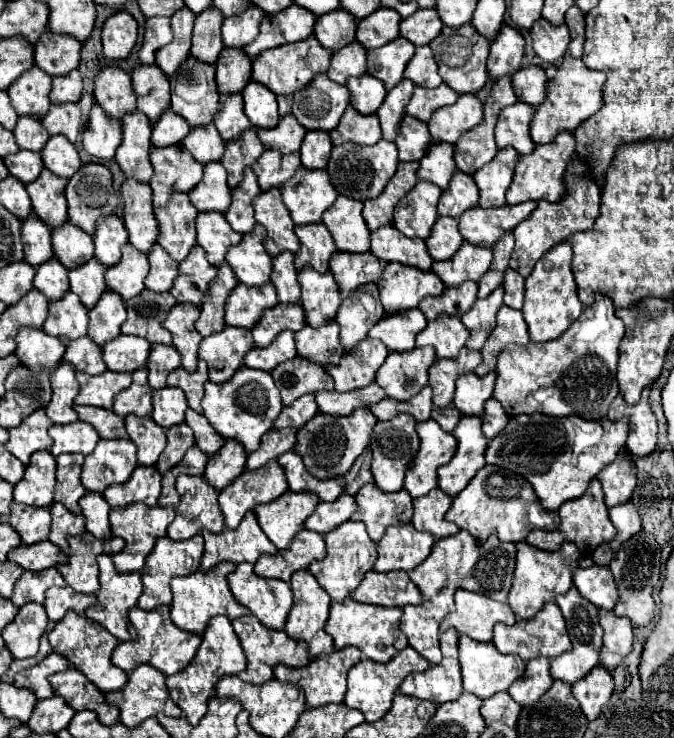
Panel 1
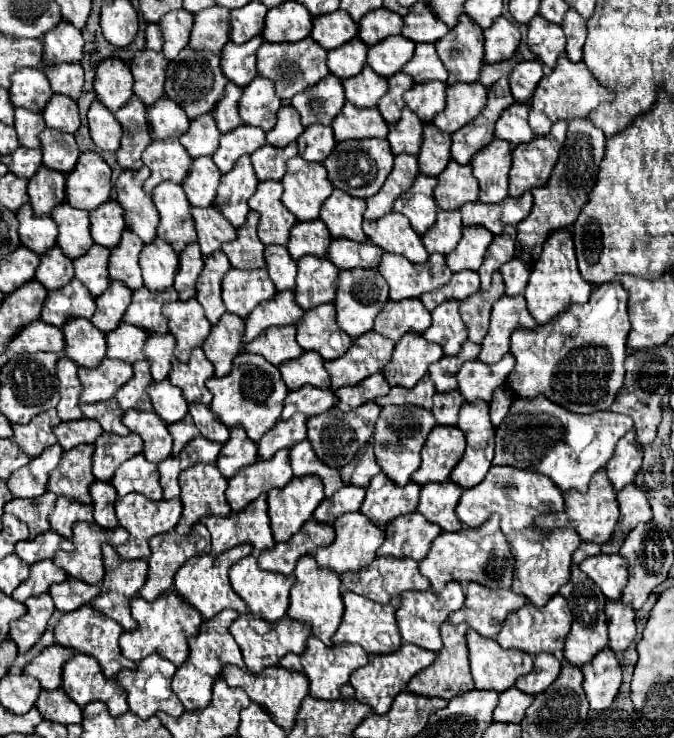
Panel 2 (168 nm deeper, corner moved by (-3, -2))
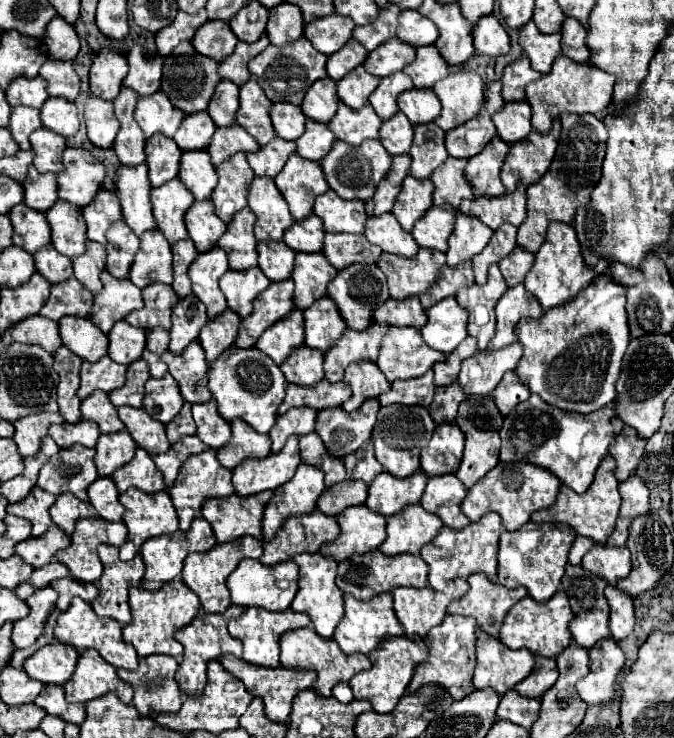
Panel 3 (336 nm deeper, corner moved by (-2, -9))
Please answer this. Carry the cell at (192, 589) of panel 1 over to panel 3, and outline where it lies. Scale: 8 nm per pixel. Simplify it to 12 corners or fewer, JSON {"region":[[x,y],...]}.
{"region":[[240,537],[190,553],[182,579],[206,613],[230,607],[226,577],[262,555],[262,541]]}

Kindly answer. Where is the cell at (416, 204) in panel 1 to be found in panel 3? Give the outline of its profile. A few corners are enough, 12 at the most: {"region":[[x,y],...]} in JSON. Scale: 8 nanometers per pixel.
{"region":[[408,175],[392,213],[402,229],[432,207],[432,181]]}

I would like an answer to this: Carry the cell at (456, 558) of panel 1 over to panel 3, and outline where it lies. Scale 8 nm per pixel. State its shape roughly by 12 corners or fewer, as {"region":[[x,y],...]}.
{"region":[[498,513],[442,527],[420,551],[428,583],[486,573],[496,581]]}

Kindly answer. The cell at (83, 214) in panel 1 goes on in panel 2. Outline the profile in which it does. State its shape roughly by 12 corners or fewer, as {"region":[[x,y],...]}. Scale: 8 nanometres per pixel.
{"region":[[83,152],[65,182],[73,208],[109,200],[111,168]]}

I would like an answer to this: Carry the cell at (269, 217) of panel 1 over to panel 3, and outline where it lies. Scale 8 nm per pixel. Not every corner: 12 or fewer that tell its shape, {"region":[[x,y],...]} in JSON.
{"region":[[254,177],[248,205],[254,237],[280,241],[294,223],[270,177]]}

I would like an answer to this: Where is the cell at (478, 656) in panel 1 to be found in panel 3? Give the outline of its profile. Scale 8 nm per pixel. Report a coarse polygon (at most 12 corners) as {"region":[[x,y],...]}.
{"region":[[476,631],[474,687],[500,695],[534,669],[526,649]]}

